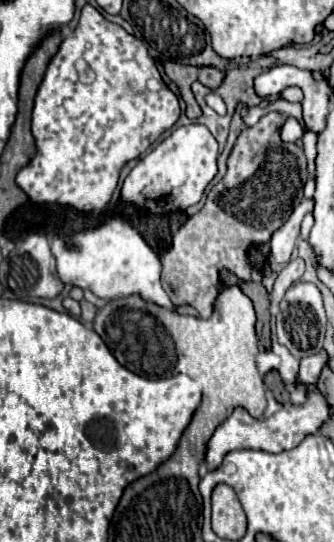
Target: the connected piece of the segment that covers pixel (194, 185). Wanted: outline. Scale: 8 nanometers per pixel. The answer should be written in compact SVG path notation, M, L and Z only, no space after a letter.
M192 123L178 127L128 173L120 189L120 199L124 203L134 203L136 207L148 209L150 213L166 213L170 209L186 209L196 205L206 185L216 175L216 157L218 143L204 125Z

